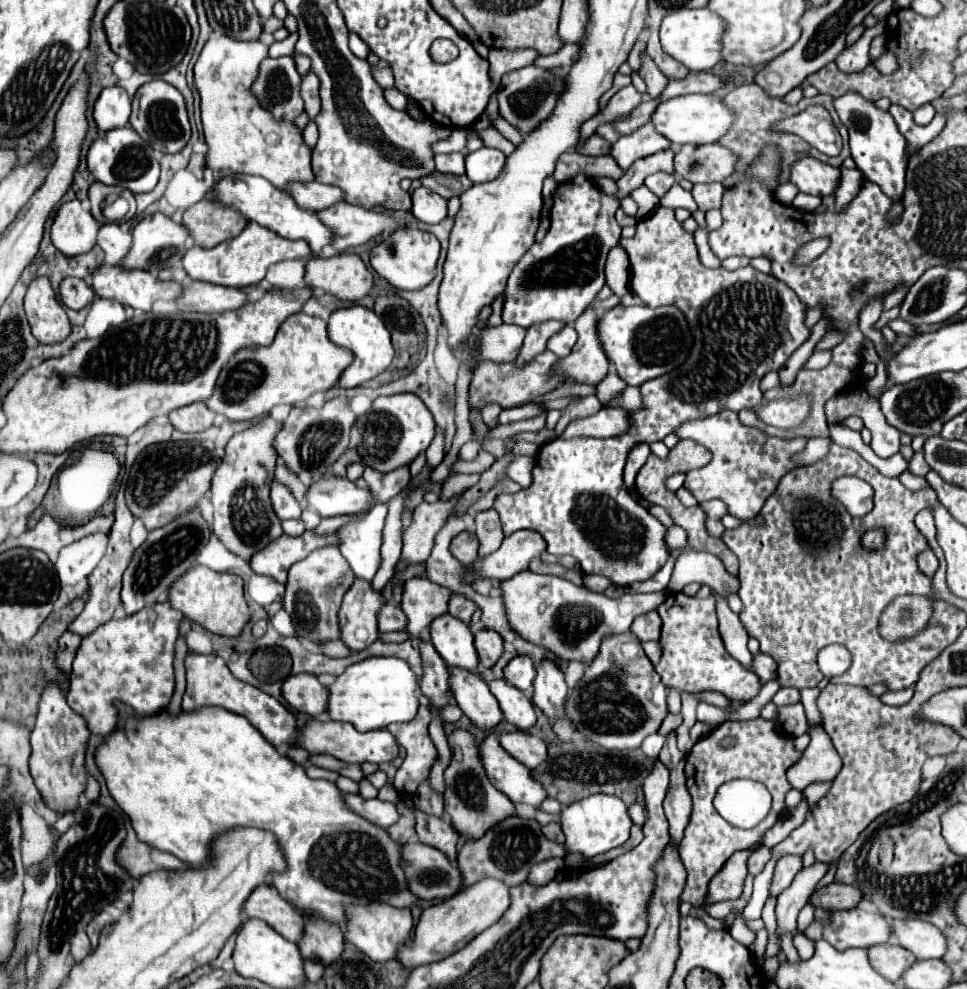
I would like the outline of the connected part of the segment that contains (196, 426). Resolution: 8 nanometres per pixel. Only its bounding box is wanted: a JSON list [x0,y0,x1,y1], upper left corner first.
[169,403,215,433]

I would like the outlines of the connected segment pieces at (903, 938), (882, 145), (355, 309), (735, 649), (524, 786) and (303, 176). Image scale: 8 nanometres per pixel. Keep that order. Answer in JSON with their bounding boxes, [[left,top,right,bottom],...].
[[893,919,947,961],[835,93,907,217],[327,305,393,389],[713,593,753,669],[479,733,545,807],[193,35,315,189]]

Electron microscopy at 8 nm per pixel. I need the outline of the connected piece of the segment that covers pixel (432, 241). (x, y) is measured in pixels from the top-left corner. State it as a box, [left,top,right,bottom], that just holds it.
[369,227,439,291]

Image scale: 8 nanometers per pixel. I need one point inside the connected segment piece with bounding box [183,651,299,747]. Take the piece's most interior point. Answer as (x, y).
(209, 682)

